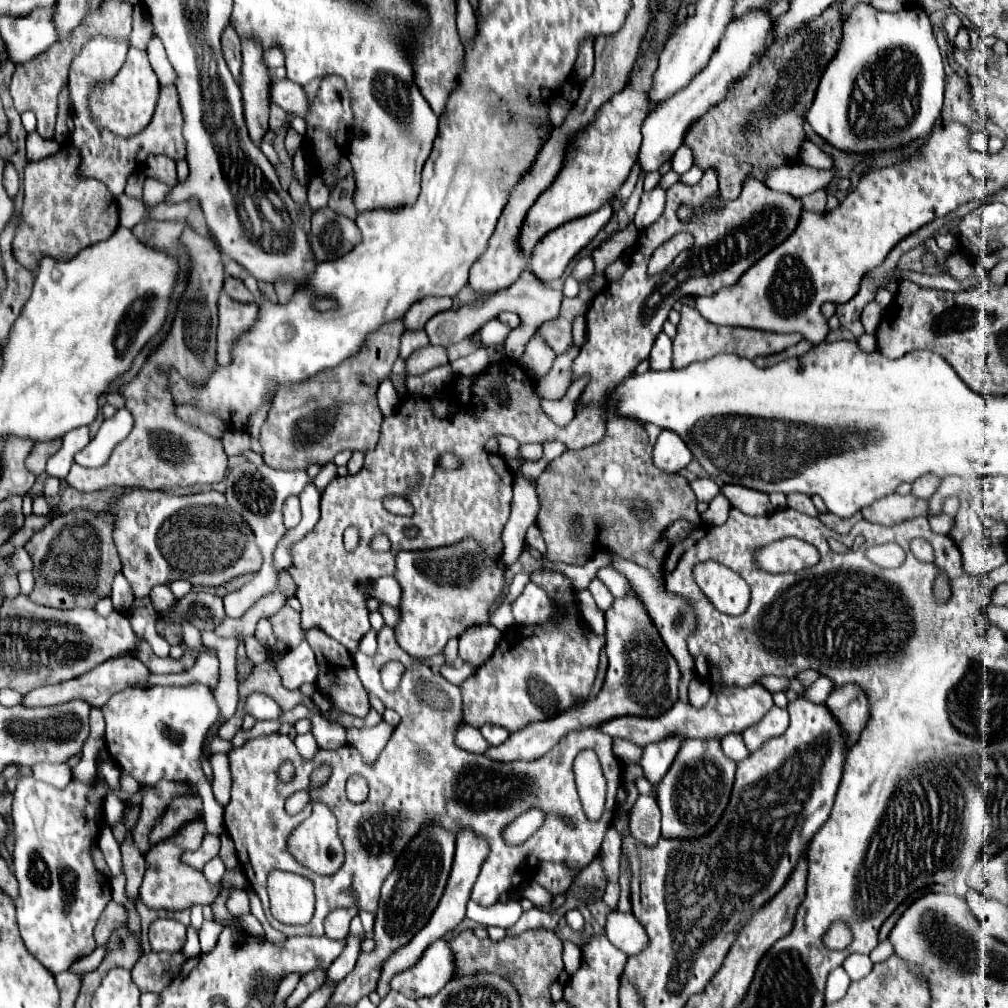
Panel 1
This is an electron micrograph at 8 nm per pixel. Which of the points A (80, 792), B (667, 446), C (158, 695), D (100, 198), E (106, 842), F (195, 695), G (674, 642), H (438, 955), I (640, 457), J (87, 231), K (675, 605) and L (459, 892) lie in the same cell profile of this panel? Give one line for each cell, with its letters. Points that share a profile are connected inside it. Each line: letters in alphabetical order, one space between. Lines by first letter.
A
B
C F
D J
E
G K
H
I
L

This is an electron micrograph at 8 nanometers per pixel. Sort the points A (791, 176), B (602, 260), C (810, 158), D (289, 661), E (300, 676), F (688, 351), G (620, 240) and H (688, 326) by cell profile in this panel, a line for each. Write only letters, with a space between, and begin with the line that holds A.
A
B G
C
D E
F H

